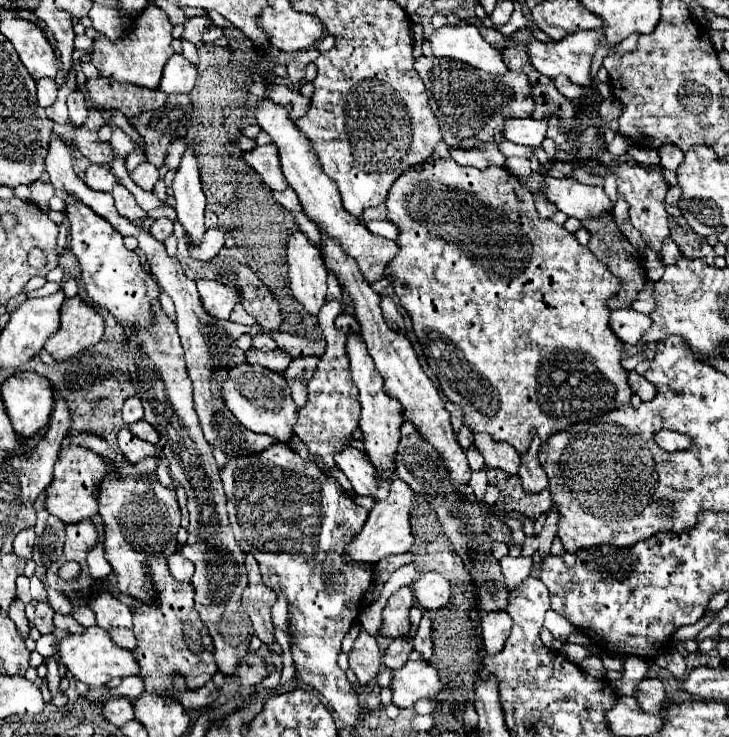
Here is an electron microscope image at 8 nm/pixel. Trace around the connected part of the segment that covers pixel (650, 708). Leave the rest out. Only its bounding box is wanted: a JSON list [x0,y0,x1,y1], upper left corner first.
[637,678,669,714]

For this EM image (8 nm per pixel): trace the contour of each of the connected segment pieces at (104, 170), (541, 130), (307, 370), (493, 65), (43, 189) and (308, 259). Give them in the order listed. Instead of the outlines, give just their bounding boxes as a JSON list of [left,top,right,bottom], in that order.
[[85,162,115,192],[503,118,549,146],[283,356,319,382],[429,20,509,74],[29,178,55,208],[287,232,327,316]]

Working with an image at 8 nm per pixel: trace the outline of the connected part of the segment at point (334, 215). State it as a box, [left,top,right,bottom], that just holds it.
[255,98,399,284]

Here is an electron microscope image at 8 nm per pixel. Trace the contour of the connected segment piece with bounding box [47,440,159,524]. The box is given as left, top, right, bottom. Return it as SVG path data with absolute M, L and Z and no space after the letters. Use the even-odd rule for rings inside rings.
M65 440L59 450L59 458L55 462L55 478L47 488L47 510L53 516L61 518L65 524L93 518L97 514L97 490L101 486L99 484L101 480L105 480L109 474L117 474L119 478L153 476L157 470L157 462L159 462L159 458L145 458L139 464L131 464L123 456L119 456L117 460L107 460L89 448L81 448L73 442Z

